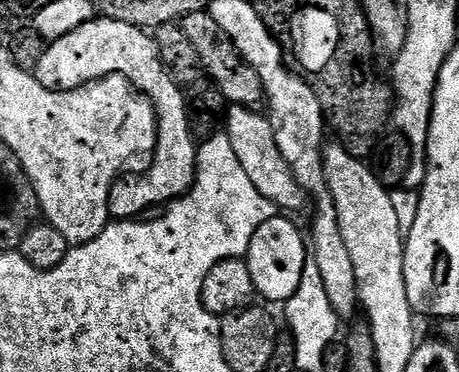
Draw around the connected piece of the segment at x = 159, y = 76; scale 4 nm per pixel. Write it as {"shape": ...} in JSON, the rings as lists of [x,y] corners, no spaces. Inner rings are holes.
{"shape":[[[97,16],[91,22],[74,28],[74,32],[55,39],[42,56],[38,71],[40,83],[51,90],[77,90],[111,74],[130,79],[138,90],[152,99],[152,106],[156,109],[158,141],[151,159],[152,170],[145,174],[132,174],[129,178],[117,177],[112,186],[111,217],[136,220],[147,215],[144,213],[151,206],[163,207],[183,198],[196,183],[198,139],[192,132],[190,102],[184,99],[181,83],[173,80],[172,73],[160,61],[155,37],[141,27]]]}

